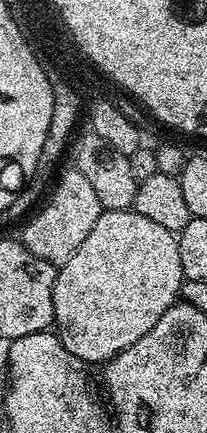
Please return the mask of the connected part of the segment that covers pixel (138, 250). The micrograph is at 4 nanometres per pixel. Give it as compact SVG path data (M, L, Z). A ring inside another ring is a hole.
M104 210L97 218L97 226L89 230L89 238L85 238L85 242L77 246L73 258L66 260L56 271L53 286L53 324L58 338L65 350L83 361L84 365L102 365L121 354L121 350L133 346L137 338L145 338L145 334L149 334L149 330L157 326L157 318L161 318L165 310L177 303L184 279L176 233L165 230L165 226L157 226L157 222L150 218L141 218L141 214L134 210Z

